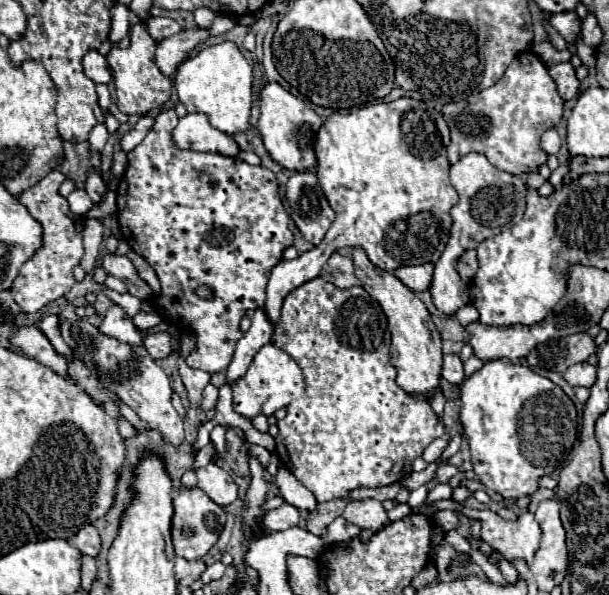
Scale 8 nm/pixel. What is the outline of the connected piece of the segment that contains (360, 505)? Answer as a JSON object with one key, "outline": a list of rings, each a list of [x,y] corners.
{"outline":[[[354,500],[346,506],[344,514],[342,514],[348,522],[360,526],[360,528],[370,528],[374,532],[382,530],[384,526],[390,524],[386,510],[382,506],[380,500]]]}

